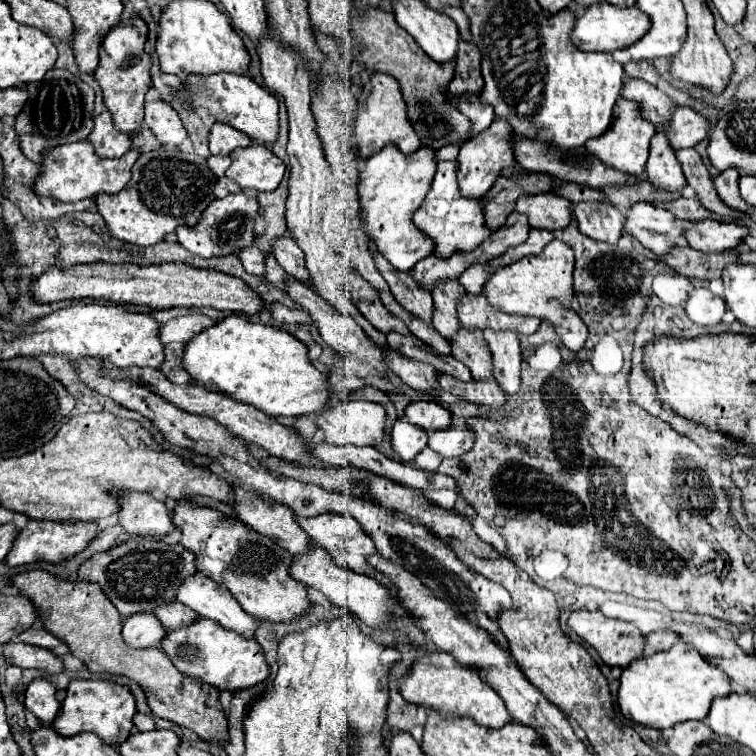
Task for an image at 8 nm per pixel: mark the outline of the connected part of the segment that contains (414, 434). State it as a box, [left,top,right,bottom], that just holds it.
[390,420,428,462]

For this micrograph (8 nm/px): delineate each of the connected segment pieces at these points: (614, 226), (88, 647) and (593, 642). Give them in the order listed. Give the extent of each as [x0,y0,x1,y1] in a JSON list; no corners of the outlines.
[[574,204,626,244],[14,570,228,742],[568,610,646,668]]

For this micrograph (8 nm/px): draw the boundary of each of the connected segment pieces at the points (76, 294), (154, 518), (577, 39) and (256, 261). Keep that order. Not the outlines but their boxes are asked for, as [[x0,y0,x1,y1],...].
[[32,262,264,316],[116,492,176,536],[570,2,650,52],[238,246,264,276]]

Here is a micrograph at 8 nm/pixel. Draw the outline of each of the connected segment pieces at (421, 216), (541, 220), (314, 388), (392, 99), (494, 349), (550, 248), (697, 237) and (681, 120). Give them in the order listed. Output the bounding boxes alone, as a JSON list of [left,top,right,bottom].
[[412,162,490,258],[514,194,572,230],[184,314,328,416],[356,74,420,158],[484,330,522,398],[482,240,588,352],[686,220,750,254],[664,106,708,150]]

